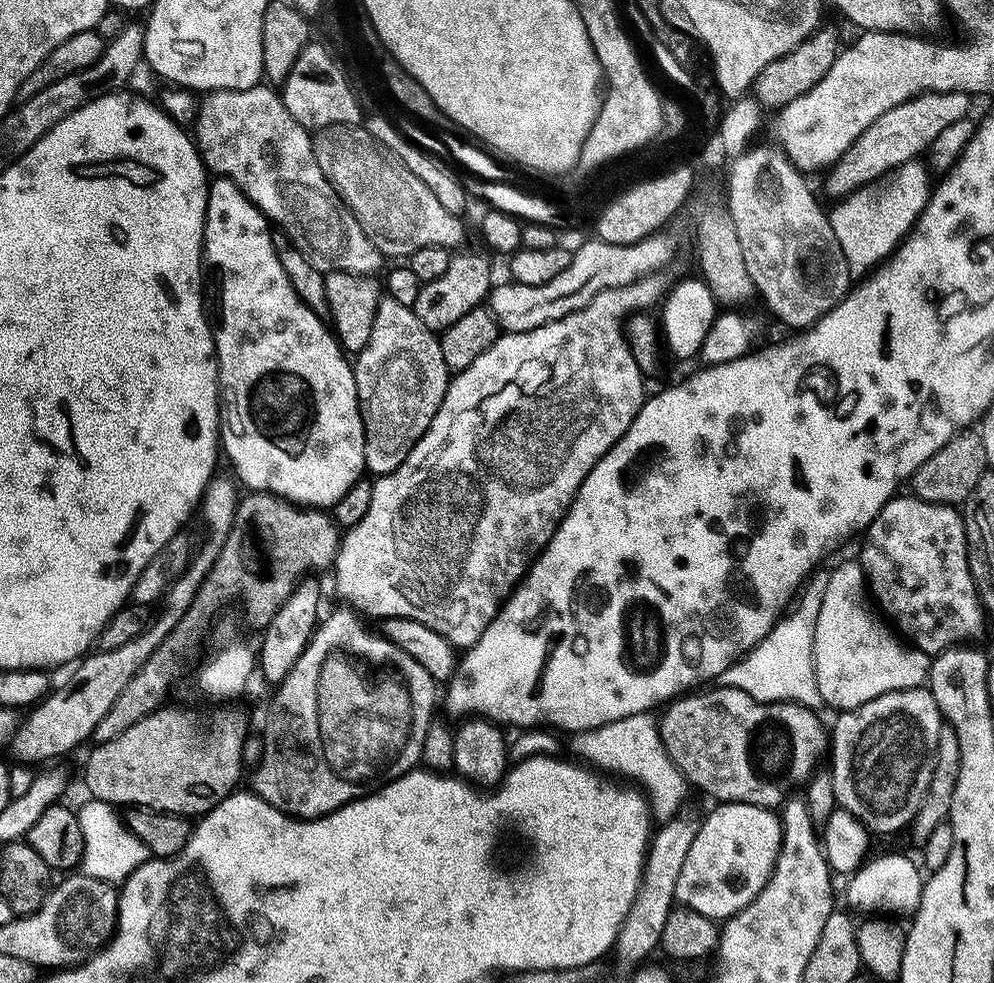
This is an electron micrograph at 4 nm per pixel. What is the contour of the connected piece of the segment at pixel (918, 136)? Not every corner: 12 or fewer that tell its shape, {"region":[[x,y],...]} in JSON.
{"region":[[925,92],[882,114],[827,173],[847,198],[919,161],[967,92]]}

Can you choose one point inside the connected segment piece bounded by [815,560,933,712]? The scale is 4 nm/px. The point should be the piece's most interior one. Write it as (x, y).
(857, 658)

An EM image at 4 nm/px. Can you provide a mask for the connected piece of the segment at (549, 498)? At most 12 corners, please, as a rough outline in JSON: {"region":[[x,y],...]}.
{"region":[[660,274],[501,335],[343,537],[479,642],[644,407]]}

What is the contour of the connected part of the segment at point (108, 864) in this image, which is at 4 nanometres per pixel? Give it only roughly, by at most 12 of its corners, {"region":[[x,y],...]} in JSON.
{"region":[[89,799],[78,815],[83,875],[113,886],[150,853],[113,805]]}

